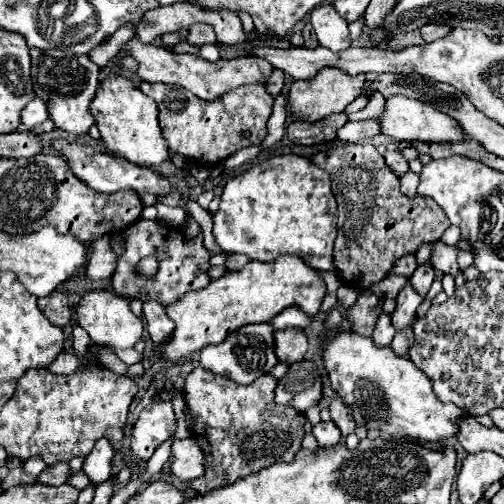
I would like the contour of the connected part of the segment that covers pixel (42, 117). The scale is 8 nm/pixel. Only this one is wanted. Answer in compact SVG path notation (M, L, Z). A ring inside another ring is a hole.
M34 97L34 101L30 101L24 109L22 109L22 123L28 127L34 127L36 123L42 123L48 119L48 107L42 99Z

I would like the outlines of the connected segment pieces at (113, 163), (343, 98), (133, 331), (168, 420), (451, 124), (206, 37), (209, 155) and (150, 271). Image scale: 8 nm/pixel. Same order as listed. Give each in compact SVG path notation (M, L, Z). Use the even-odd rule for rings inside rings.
M52 139L52 149L62 155L66 161L68 161L68 167L76 173L76 177L80 181L84 181L86 185L90 185L92 189L96 191L102 191L102 193L116 193L120 189L134 189L138 195L144 195L144 193L154 193L156 197L160 195L166 195L170 193L170 183L160 177L158 173L154 173L152 169L148 167L138 167L138 165L132 165L130 161L124 161L124 159L118 159L118 157L112 157L112 155L104 155L104 153L96 153L92 147L88 145L78 145L78 143L70 143L66 139Z
M324 67L320 69L312 79L302 79L302 81L294 81L292 89L290 89L290 109L298 119L304 121L320 121L328 115L334 113L342 113L346 109L346 105L350 105L356 97L362 95L366 85L366 75L356 75L356 77L348 77L348 73L344 73L342 69L332 69L332 67Z
M90 291L82 297L82 301L76 307L76 317L78 317L78 325L84 327L90 335L90 339L96 345L104 345L110 349L126 349L126 347L134 347L136 341L140 341L142 331L144 331L144 323L142 319L138 319L132 311L130 311L130 301L126 297L116 295L114 291Z
M156 401L146 407L132 431L132 451L138 459L148 461L154 453L154 447L173 436L177 420L170 401Z
M402 95L388 97L384 103L384 113L378 117L380 129L384 135L392 137L394 141L422 141L422 143L454 143L464 139L464 131L460 125L448 117L446 113L438 111L432 103L424 103L418 99L408 99Z
M200 23L200 25L192 25L188 29L186 41L190 45L206 45L206 43L214 43L216 41L216 35L214 35L214 31L212 31L210 25L202 25Z
M142 83L140 89L158 105L160 129L170 153L184 155L188 161L198 165L214 167L242 147L260 145L268 133L266 123L272 115L274 99L266 93L264 85L244 85L216 101L190 99L190 91L162 83ZM246 131L250 131L250 137L244 137Z
M146 257L146 259L142 259L142 261L136 265L136 273L138 273L140 277L154 277L154 275L156 275L156 269L158 269L156 257Z

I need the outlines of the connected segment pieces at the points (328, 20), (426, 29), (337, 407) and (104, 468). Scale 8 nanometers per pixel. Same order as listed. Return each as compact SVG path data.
M332 5L316 7L312 11L310 23L312 23L316 37L318 37L318 43L322 47L338 53L338 51L344 51L352 45L348 23L336 13L336 9L332 9Z
M424 25L424 27L422 27L422 39L424 39L426 43L432 43L432 41L436 41L436 39L446 37L448 31L450 31L448 25Z
M336 397L336 399L330 403L330 417L332 417L332 421L338 425L338 429L342 431L342 437L354 433L356 423L352 421L352 411L344 405L344 401L340 401L340 397Z
M98 439L92 453L86 457L82 471L94 481L94 483L102 483L110 477L110 459L114 455L114 449L110 445L110 441Z

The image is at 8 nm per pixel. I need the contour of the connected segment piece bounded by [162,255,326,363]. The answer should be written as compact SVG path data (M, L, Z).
M278 257L272 263L248 261L240 271L226 271L220 279L210 281L208 287L200 291L188 291L176 303L166 307L168 317L176 323L172 339L164 343L162 357L180 363L178 359L188 357L194 351L210 343L220 343L228 333L250 325L250 323L268 323L286 307L300 307L308 317L320 313L322 299L326 295L326 283L316 269L304 265L300 257Z

